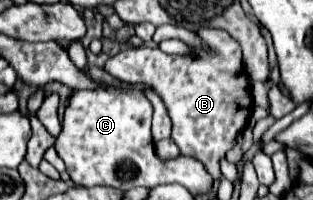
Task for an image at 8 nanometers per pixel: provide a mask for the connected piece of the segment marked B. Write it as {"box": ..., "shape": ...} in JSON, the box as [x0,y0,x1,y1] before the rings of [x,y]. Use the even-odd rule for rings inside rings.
{"box":[104,27,254,179],"shape":[[[202,27],[198,35],[206,45],[212,47],[210,53],[194,49],[198,59],[188,55],[166,55],[158,47],[140,45],[110,57],[104,69],[128,85],[144,83],[146,87],[156,89],[172,117],[172,141],[178,145],[180,153],[202,161],[206,171],[214,179],[220,179],[220,159],[234,145],[236,135],[246,127],[254,101],[250,83],[240,73],[242,49],[230,37],[230,33],[224,29]]]}

